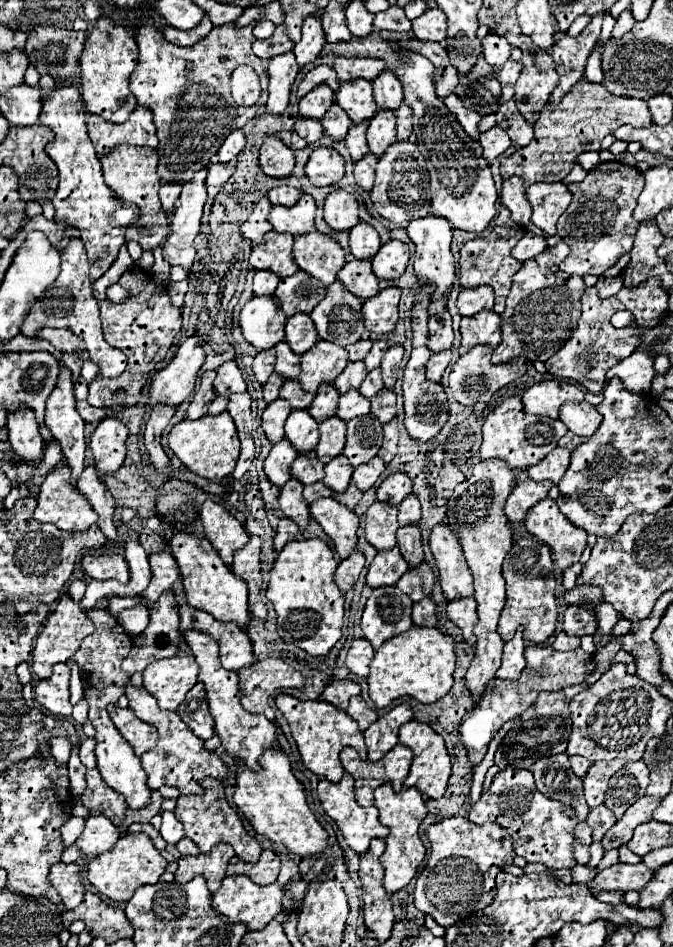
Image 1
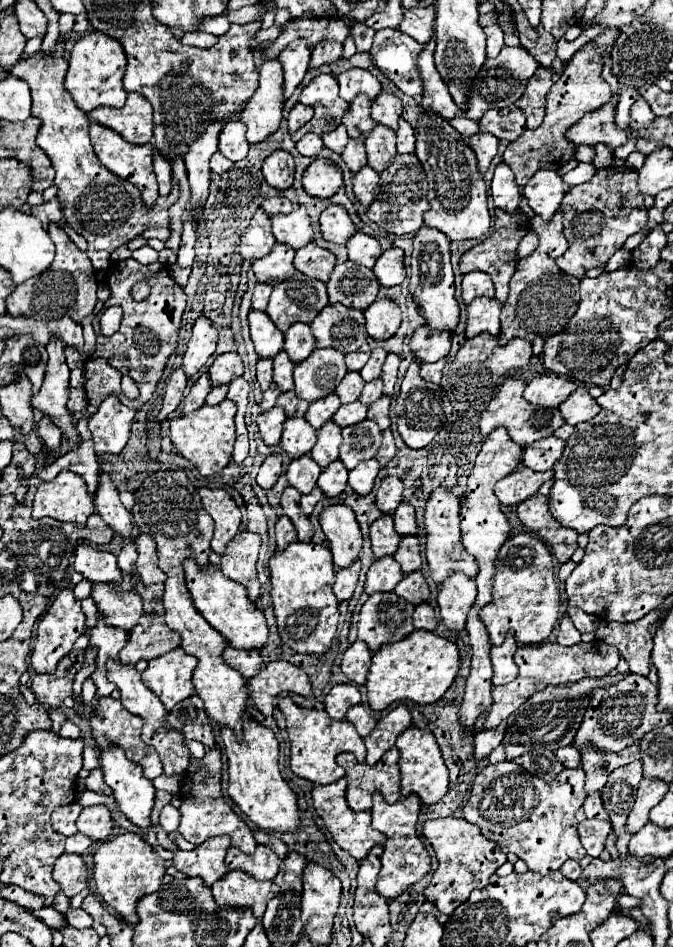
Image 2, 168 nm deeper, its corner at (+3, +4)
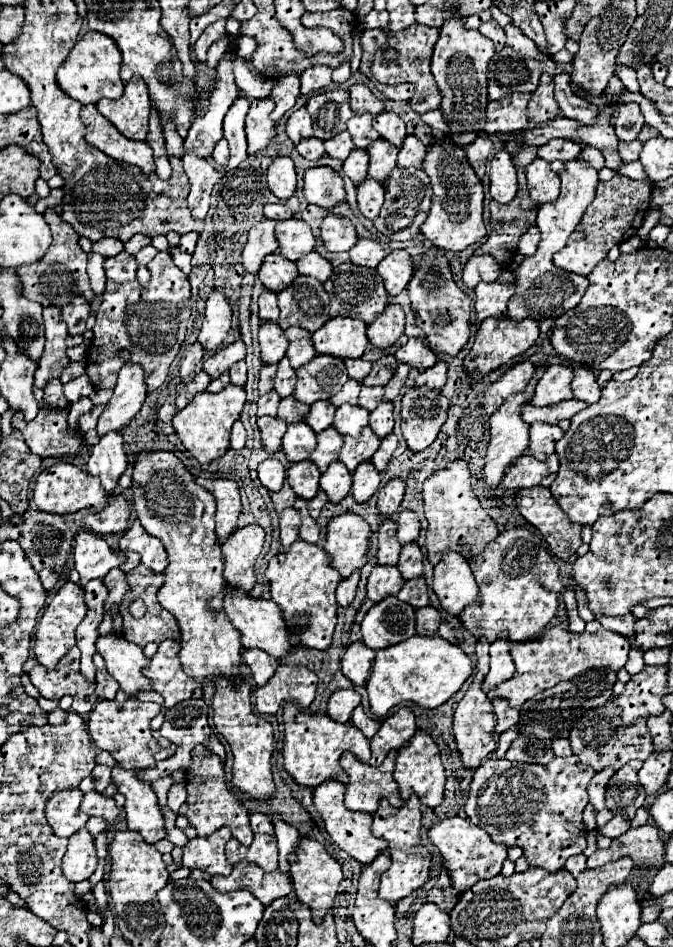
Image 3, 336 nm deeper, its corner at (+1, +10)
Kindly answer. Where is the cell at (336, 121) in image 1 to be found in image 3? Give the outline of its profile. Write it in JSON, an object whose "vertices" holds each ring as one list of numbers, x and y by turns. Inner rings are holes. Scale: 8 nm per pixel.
{"vertices":[[346,130,340,132,338,136,326,140,324,146,326,146,326,154,328,154,330,158,338,158,338,160,346,160,346,158,350,156,352,148,354,148,354,144,352,144,352,140,350,140,350,134,348,134]]}

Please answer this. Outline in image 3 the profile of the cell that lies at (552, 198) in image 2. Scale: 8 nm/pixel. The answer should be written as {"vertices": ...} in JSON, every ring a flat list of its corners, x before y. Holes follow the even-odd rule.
{"vertices":[[536,158,528,168,526,168,526,178,528,178,528,192,530,198,536,204,544,202,554,202,560,194,560,178,558,174,552,172,550,164,542,158]]}

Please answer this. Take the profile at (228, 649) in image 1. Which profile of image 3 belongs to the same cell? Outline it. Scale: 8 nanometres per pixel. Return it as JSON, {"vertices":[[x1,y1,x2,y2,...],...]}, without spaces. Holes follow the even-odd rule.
{"vertices":[[246,650,246,652,242,654,242,658,246,660,248,668,252,670,252,678,256,680,258,686,266,684,266,682,270,680,270,676,274,674,276,666,278,666,278,662,272,660,272,658,270,658,266,652,262,652,262,650]]}

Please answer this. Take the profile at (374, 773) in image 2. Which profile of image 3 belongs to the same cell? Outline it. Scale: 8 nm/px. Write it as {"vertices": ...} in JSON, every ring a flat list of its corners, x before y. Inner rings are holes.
{"vertices":[[390,750,380,766,362,764,354,754,346,752,340,758,342,770,348,774,350,782,346,786,346,808,354,812,374,814,382,798,386,798,394,808,402,808,404,800,398,796,398,784,392,778,396,764,396,750]]}

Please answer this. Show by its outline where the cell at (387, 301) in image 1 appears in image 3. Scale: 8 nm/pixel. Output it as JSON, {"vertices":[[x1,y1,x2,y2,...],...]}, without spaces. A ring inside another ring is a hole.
{"vertices":[[390,304,366,330,372,346,390,348,404,334,404,310,398,304]]}

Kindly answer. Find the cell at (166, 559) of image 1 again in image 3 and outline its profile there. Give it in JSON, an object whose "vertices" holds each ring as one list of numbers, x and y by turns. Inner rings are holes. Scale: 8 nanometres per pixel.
{"vertices":[[138,520,120,538,120,550,138,552,140,554,140,562,146,568,150,568,152,572,164,572,164,568,168,566,168,558,166,558,166,550,162,546,162,542,158,538,150,536,138,524]]}

